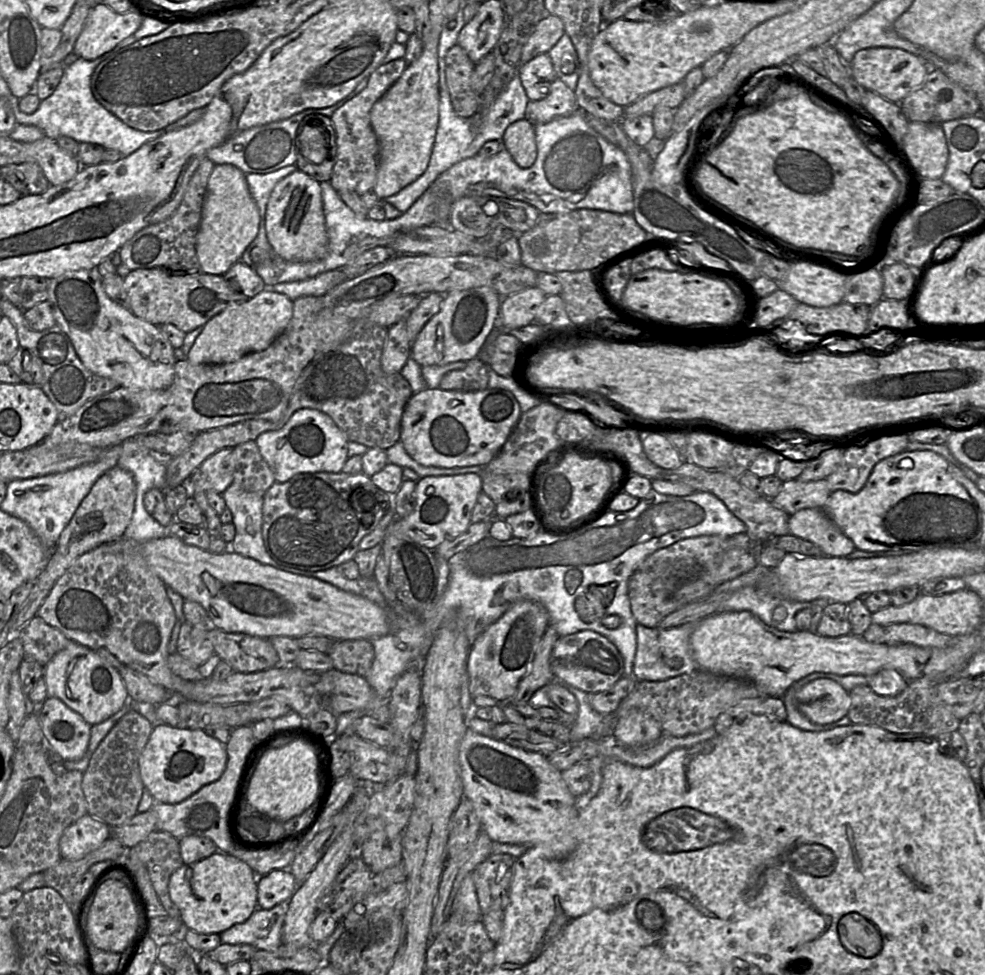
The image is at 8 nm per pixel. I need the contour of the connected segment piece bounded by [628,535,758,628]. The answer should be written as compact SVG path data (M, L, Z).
M704 535L678 541L649 555L634 571L628 582L630 607L639 625L655 628L671 613L683 606L705 598L719 585L752 570L758 564L758 549L728 548L726 536Z

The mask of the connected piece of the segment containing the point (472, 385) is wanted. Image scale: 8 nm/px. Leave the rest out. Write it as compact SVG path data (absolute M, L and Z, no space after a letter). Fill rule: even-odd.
M478 357L467 362L463 370L445 374L439 388L445 391L482 391L488 389L487 365Z

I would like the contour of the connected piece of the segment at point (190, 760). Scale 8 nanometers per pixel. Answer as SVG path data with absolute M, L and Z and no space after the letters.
M156 725L139 757L144 788L155 802L176 804L212 783L223 774L227 763L226 745L208 736L202 729Z

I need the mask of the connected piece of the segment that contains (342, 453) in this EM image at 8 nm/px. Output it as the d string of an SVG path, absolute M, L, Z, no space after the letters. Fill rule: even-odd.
M313 409L297 410L280 429L263 432L255 441L277 483L286 482L303 473L339 473L348 459L345 434L332 418Z

